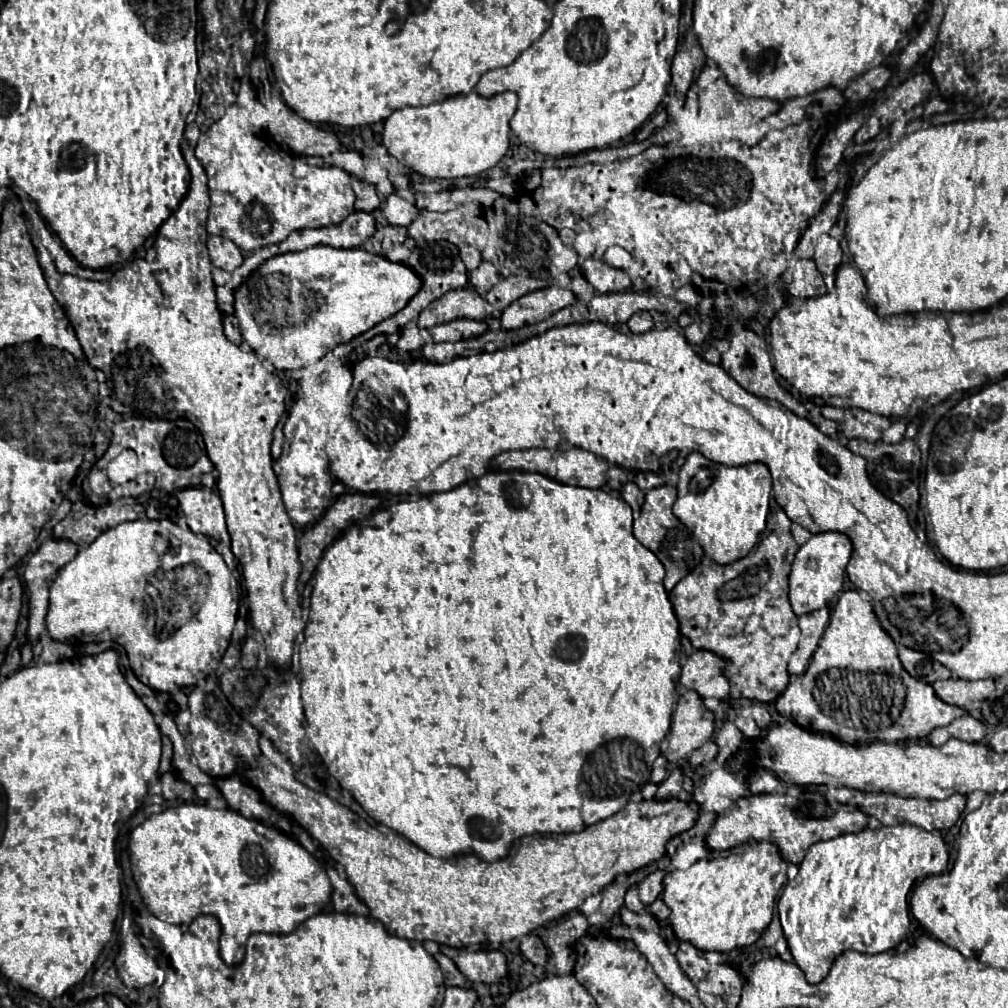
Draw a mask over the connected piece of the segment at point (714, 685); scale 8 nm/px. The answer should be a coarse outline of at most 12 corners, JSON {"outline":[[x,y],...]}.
{"outline":[[696,650],[680,682],[702,700],[726,700],[724,660]]}

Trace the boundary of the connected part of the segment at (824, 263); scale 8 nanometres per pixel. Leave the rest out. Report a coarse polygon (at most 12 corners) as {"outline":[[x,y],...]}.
{"outline":[[822,234],[814,262],[820,274],[834,274],[842,264],[838,240]]}

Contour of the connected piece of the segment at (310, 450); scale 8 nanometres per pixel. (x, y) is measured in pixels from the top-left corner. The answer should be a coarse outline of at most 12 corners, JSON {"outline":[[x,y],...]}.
{"outline":[[294,402],[274,474],[292,524],[312,524],[332,502],[330,420]]}

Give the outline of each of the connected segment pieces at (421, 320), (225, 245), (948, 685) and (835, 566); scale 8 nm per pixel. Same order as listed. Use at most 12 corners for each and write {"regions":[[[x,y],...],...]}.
{"regions":[[[470,288],[434,300],[416,318],[418,328],[452,318],[482,320],[484,300]],[[210,236],[206,250],[214,268],[230,272],[240,250],[230,238]],[[948,678],[932,684],[950,706],[986,700],[992,680]],[[814,534],[788,578],[796,616],[826,606],[840,590],[852,542]]]}

